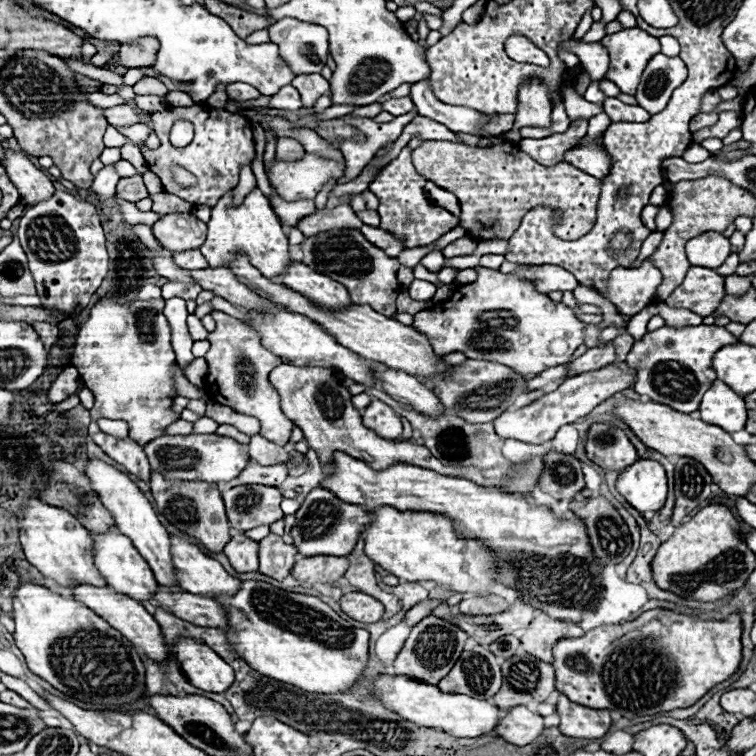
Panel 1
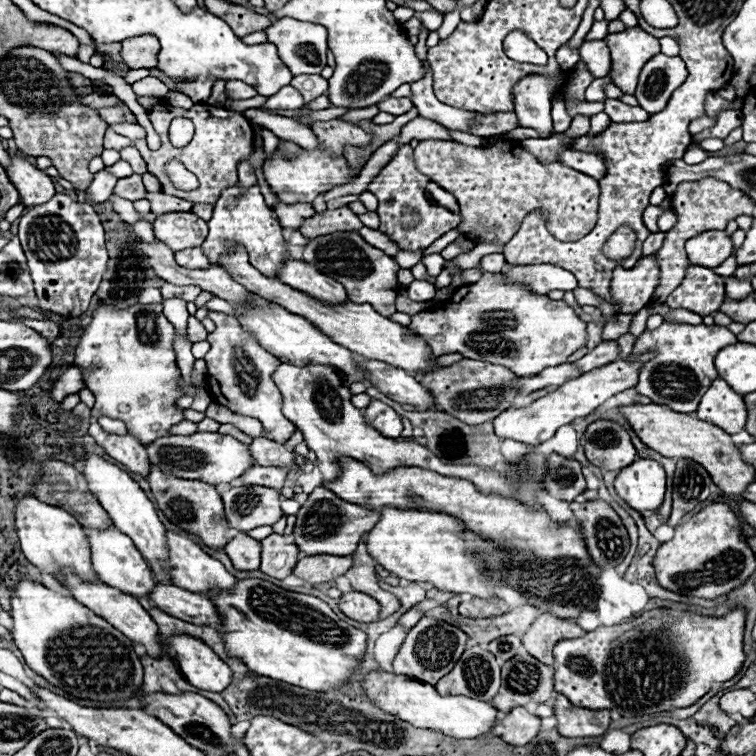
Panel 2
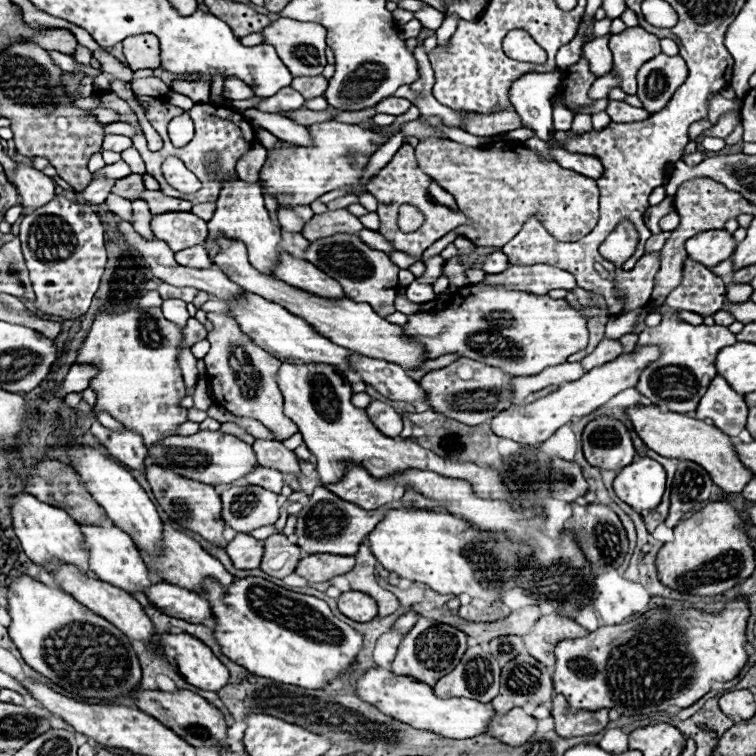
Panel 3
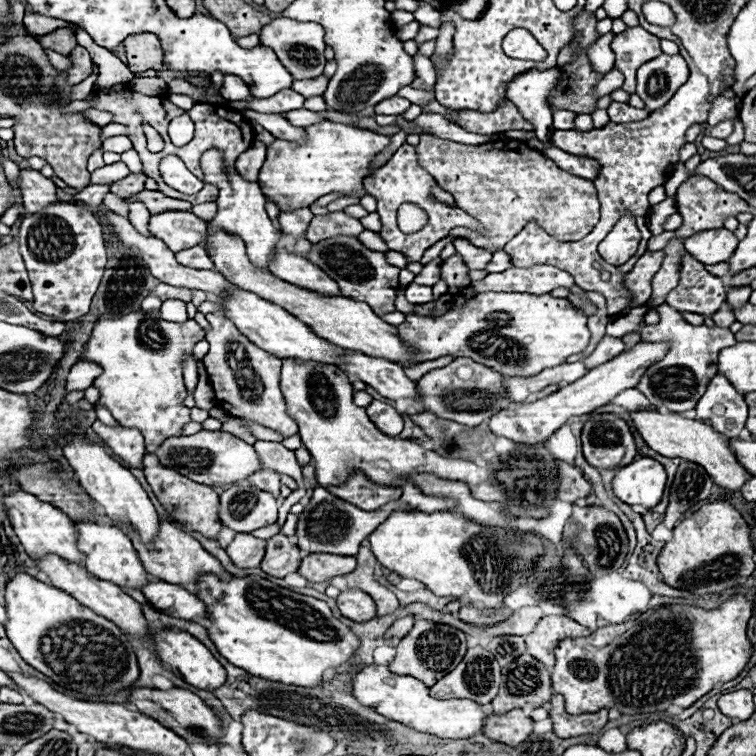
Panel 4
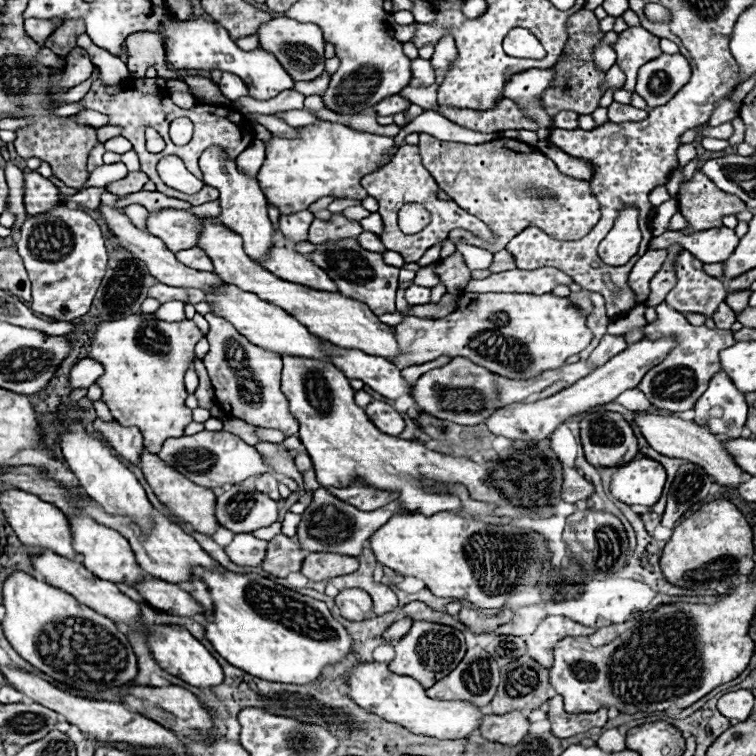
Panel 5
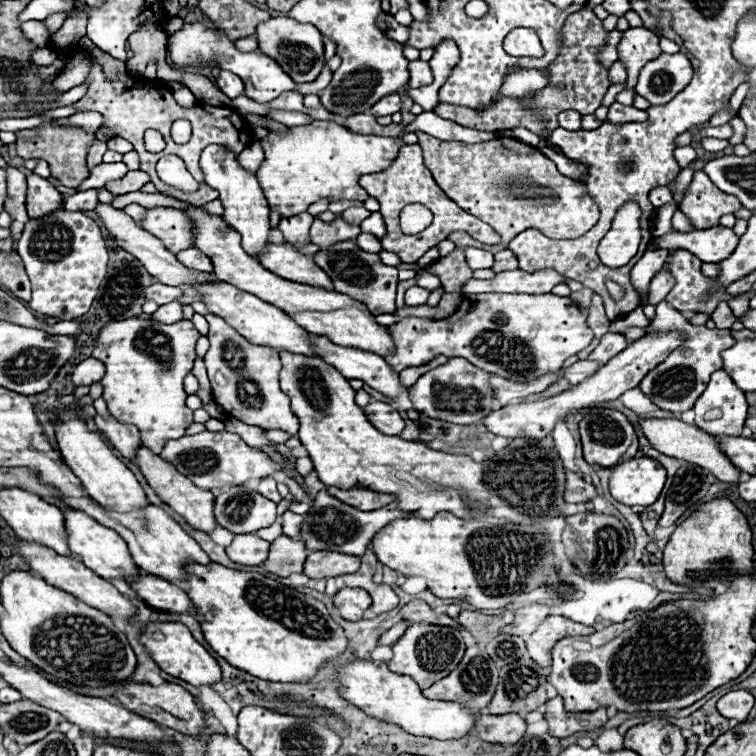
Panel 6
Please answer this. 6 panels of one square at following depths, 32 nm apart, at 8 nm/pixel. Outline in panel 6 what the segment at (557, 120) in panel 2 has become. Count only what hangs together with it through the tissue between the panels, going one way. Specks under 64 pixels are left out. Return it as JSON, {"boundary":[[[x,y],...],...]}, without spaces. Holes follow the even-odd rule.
{"boundary":[[[566,110],[566,112],[558,114],[558,126],[568,128],[568,130],[578,130],[578,128],[582,128],[582,126],[580,126],[580,118],[582,118],[582,116],[580,116],[578,112]]]}

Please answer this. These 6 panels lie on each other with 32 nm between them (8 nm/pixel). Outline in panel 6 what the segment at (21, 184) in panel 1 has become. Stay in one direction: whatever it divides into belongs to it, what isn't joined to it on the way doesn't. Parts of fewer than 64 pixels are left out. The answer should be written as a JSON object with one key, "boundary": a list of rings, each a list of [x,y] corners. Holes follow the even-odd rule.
{"boundary":[[[28,174],[28,192],[26,192],[26,210],[30,218],[38,218],[40,214],[50,214],[50,210],[56,210],[62,206],[60,192],[42,176]]]}

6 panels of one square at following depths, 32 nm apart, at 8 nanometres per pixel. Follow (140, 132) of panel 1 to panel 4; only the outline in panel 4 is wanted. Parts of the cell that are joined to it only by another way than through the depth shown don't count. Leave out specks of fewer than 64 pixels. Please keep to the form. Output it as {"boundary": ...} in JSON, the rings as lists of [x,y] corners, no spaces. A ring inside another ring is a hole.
{"boundary":[[[106,124],[101,128],[101,138],[104,141],[107,137],[128,134],[128,126],[124,124]]]}

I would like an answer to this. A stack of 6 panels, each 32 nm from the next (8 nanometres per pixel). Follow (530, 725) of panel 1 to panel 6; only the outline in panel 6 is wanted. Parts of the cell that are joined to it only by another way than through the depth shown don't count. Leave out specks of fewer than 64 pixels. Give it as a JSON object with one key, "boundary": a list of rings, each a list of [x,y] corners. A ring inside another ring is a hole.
{"boundary":[[[518,712],[500,714],[500,716],[482,714],[482,716],[478,716],[474,732],[486,742],[516,744],[526,734],[526,728],[528,728],[528,724]]]}

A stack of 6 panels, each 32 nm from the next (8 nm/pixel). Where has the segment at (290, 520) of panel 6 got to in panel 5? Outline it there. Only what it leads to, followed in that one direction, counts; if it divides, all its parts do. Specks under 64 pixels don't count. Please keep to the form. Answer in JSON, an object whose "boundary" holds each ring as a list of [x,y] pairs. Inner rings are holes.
{"boundary":[[[288,512],[288,514],[284,516],[284,522],[282,522],[282,534],[286,534],[286,536],[296,536],[298,520],[300,520],[300,514]]]}

